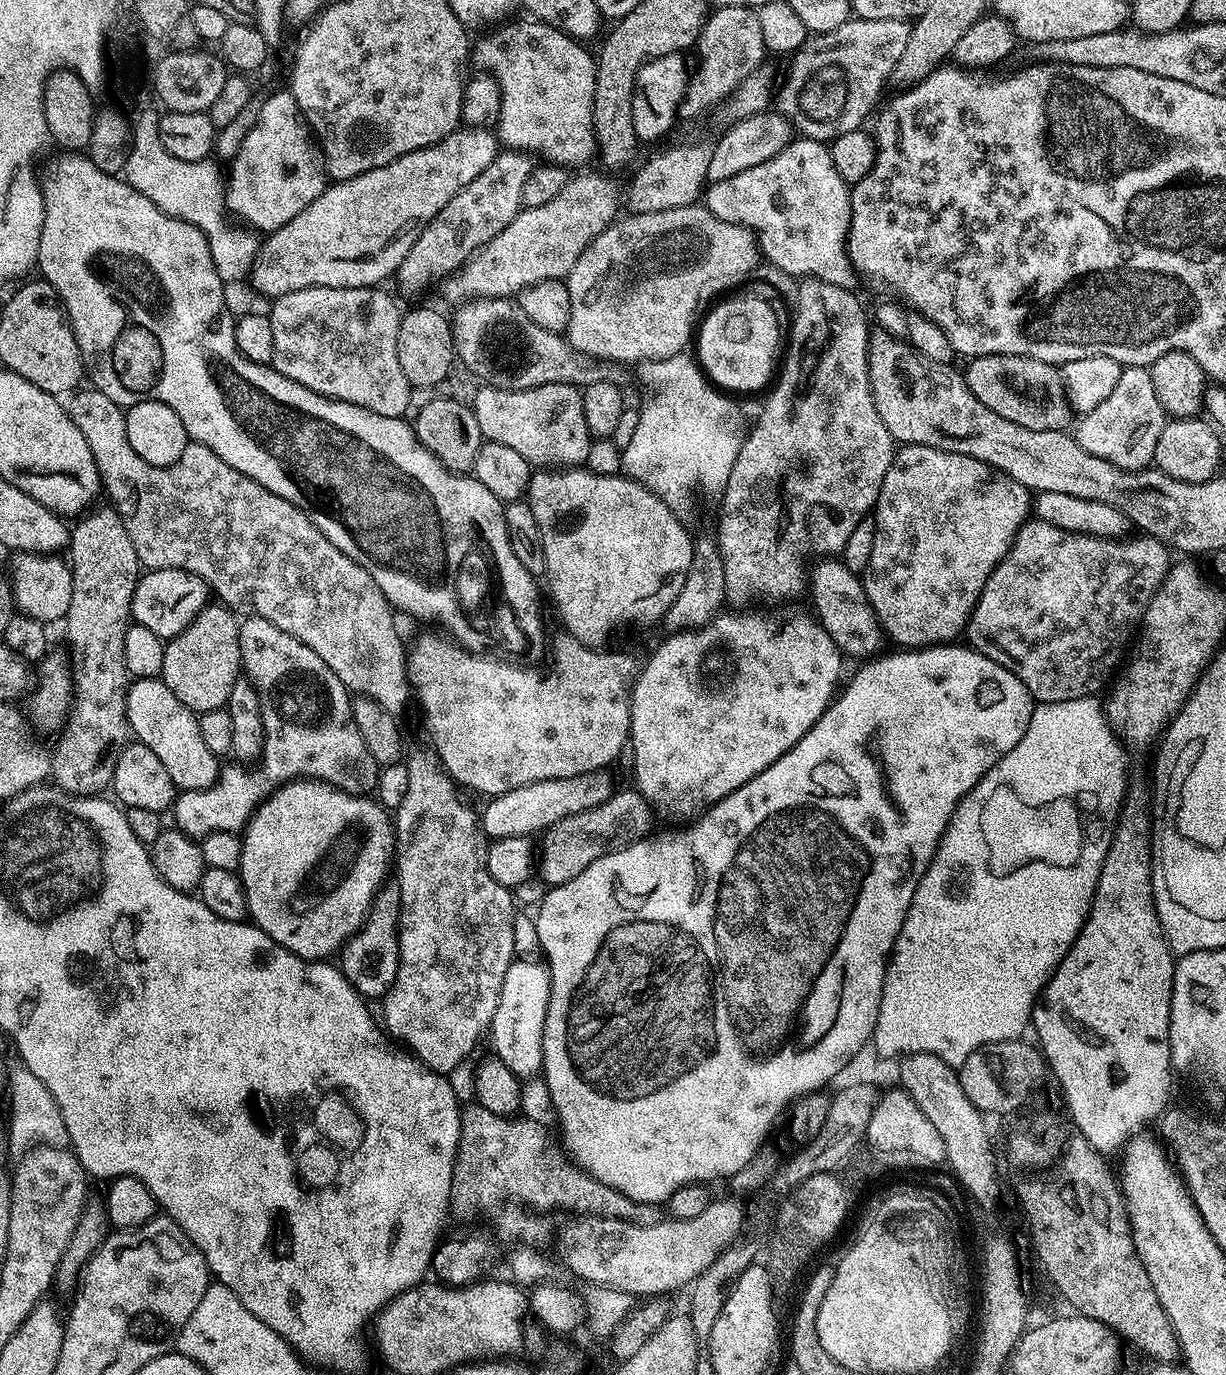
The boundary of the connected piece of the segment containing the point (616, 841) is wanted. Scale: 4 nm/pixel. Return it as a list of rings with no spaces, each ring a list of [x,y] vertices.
[[[613,791],[612,797],[602,806],[594,806],[590,810],[582,810],[582,814],[570,814],[570,818],[562,818],[562,822],[554,822],[554,826],[542,833],[538,840],[538,876],[545,880],[545,885],[555,886],[576,880],[590,862],[602,858],[611,852],[630,846],[635,840],[642,840],[653,831],[653,810],[639,791]]]

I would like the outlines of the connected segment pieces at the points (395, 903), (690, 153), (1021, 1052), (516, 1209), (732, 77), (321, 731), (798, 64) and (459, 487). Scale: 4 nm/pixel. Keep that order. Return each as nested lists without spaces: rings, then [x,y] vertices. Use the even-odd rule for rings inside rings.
[[[388,886],[379,893],[365,926],[344,945],[338,956],[338,967],[355,986],[361,997],[383,997],[396,980],[400,969],[400,889]]]
[[[680,140],[669,148],[660,148],[640,169],[632,180],[628,200],[632,203],[631,211],[657,212],[674,210],[687,204],[697,203],[705,191],[710,170],[711,147],[700,140]]]
[[[1021,1038],[987,1044],[974,1050],[974,1054],[970,1054],[966,1058],[966,1062],[959,1065],[958,1075],[962,1082],[962,1090],[966,1090],[966,1098],[970,1098],[970,1102],[974,1102],[974,1106],[980,1112],[985,1114],[993,1112],[996,1116],[1004,1116],[1007,1112],[1016,1112],[1043,1086],[1044,1075],[1047,1077],[1050,1072],[1044,1059],[1044,1053],[1035,1043],[1029,1042],[1027,1044],[1026,1041],[1027,1039]]]
[[[477,1102],[469,1103],[460,1114],[460,1141],[452,1175],[452,1204],[488,1216],[502,1235],[516,1240],[512,1242],[527,1241],[524,1239],[535,1226],[539,1212],[560,1211],[581,1216],[605,1216],[634,1222],[638,1226],[654,1226],[662,1218],[661,1205],[638,1202],[626,1193],[614,1190],[614,1186],[598,1182],[598,1178],[594,1178],[589,1169],[581,1168],[559,1143],[556,1145],[552,1141],[550,1133],[552,1132],[547,1127],[538,1122],[525,1118],[499,1117]]]
[[[742,6],[716,8],[705,19],[704,28],[700,31],[699,38],[696,39],[694,52],[700,55],[700,61],[697,62],[696,68],[694,64],[691,69],[688,78],[688,87],[691,91],[687,93],[682,105],[683,115],[688,116],[700,116],[715,100],[720,100],[723,96],[731,97],[736,89],[740,87],[740,84],[765,63],[766,49],[762,42],[762,25],[758,22],[758,14],[755,10],[743,8]]]
[[[249,616],[240,620],[240,663],[243,675],[258,690],[262,706],[264,750],[258,757],[257,768],[253,772],[244,772],[243,763],[225,763],[209,788],[181,791],[174,801],[175,827],[193,838],[203,838],[216,831],[239,833],[248,827],[248,819],[258,805],[281,784],[301,778],[325,780],[352,796],[372,794],[380,780],[381,765],[376,763],[374,754],[366,750],[366,742],[362,742],[358,726],[354,726],[352,696],[348,689],[338,674],[334,674],[334,670],[330,670],[330,666],[326,666],[326,662],[322,662],[314,650],[310,650],[310,646],[298,642],[298,638],[286,634],[286,630],[278,630],[278,626],[274,626],[274,622],[266,622],[266,618]]]
[[[849,18],[842,26],[838,26],[838,30],[813,35],[787,61],[788,73],[781,84],[779,81],[778,91],[774,96],[775,111],[806,140],[830,142],[842,134],[863,129],[864,119],[868,115],[869,119],[881,103],[880,91],[888,79],[893,79],[898,58],[902,58],[902,50],[906,50],[906,42],[911,33],[911,27],[905,21],[894,18]]]
[[[64,154],[64,157],[53,166],[48,180],[46,176],[42,187],[44,221],[36,259],[38,272],[50,286],[54,286],[54,290],[60,296],[60,303],[63,304],[68,322],[76,335],[84,371],[91,387],[106,394],[106,398],[121,406],[147,400],[157,400],[170,406],[170,410],[174,410],[174,414],[182,418],[182,426],[186,426],[189,441],[214,450],[214,454],[218,454],[218,458],[222,458],[226,466],[234,466],[234,470],[246,474],[246,478],[258,482],[258,486],[270,490],[270,494],[278,494],[278,498],[286,498],[286,502],[303,510],[314,522],[314,526],[318,526],[318,530],[322,530],[322,534],[326,534],[326,538],[330,538],[330,542],[334,542],[334,546],[338,546],[338,550],[346,554],[346,558],[358,562],[358,566],[362,566],[362,570],[366,570],[366,574],[370,574],[374,582],[378,582],[382,594],[393,609],[406,611],[416,616],[420,622],[432,620],[437,625],[444,620],[456,620],[456,604],[452,604],[453,585],[440,583],[447,578],[451,568],[452,571],[459,569],[462,558],[466,558],[466,554],[473,551],[475,544],[472,543],[475,542],[476,536],[480,536],[481,542],[484,543],[481,545],[486,551],[496,552],[500,576],[504,576],[504,584],[508,584],[508,600],[512,600],[512,604],[520,608],[520,616],[542,615],[540,592],[536,589],[537,577],[531,576],[526,566],[522,566],[522,562],[514,558],[514,546],[510,546],[510,534],[506,530],[505,505],[498,498],[494,498],[494,494],[490,494],[490,490],[486,490],[482,482],[478,482],[471,474],[457,474],[444,468],[442,462],[422,446],[416,437],[415,427],[409,421],[407,424],[407,419],[374,414],[348,402],[331,400],[328,396],[318,394],[286,378],[267,364],[254,364],[245,359],[236,345],[236,320],[228,309],[227,298],[224,297],[225,281],[220,280],[218,270],[214,270],[214,260],[210,254],[207,237],[200,230],[158,210],[158,206],[154,206],[150,198],[138,194],[138,190],[130,187],[127,179],[98,170],[98,166],[94,166],[94,162],[84,154]]]

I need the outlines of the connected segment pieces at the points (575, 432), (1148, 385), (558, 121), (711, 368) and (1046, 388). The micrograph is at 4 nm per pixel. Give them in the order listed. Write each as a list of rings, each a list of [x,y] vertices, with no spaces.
[[[547,384],[530,390],[480,386],[476,397],[470,400],[470,407],[474,418],[478,418],[478,430],[485,441],[502,442],[502,446],[512,447],[533,466],[580,466],[587,461],[594,439],[592,431],[586,426],[586,414],[582,414],[583,397],[583,391],[573,384]]]
[[[1128,366],[1123,369],[1114,390],[1094,410],[1083,413],[1074,428],[1076,441],[1090,454],[1106,458],[1119,468],[1138,472],[1154,461],[1154,446],[1158,446],[1158,434],[1162,434],[1166,413],[1154,390],[1154,378],[1144,366]]]
[[[535,18],[505,22],[489,31],[480,42],[480,65],[500,83],[498,140],[505,149],[529,154],[546,152],[545,159],[561,166],[584,164],[597,155],[596,135],[592,129],[596,62],[581,41],[551,28]]]
[[[751,294],[731,296],[724,298],[729,300],[721,299],[715,305],[717,308],[705,320],[703,317],[699,325],[698,363],[713,385],[721,389],[729,388],[724,389],[729,393],[756,392],[764,387],[767,389],[778,368],[776,351],[780,348],[780,352],[782,348],[782,321],[774,318],[774,310],[770,310],[770,306],[762,298]]]
[[[1010,354],[974,356],[967,364],[968,368],[963,369],[964,381],[970,386],[974,398],[978,398],[982,406],[994,410],[994,414],[1006,418],[1006,422],[1026,426],[1026,430],[1035,432],[1062,432],[1069,427],[1068,423],[1073,423],[1074,413],[1068,397],[1064,395],[1064,377],[1057,365]]]

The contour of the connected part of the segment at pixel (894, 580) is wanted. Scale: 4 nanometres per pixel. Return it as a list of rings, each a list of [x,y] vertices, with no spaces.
[[[906,444],[903,445],[893,455],[892,457],[892,465],[890,466],[890,470],[886,470],[886,478],[882,478],[882,490],[878,494],[878,498],[876,499],[876,506],[874,509],[874,519],[876,521],[876,533],[874,534],[874,550],[870,550],[870,562],[868,563],[867,568],[864,569],[862,573],[862,579],[864,582],[864,589],[866,590],[866,598],[870,602],[870,606],[874,610],[874,614],[878,618],[878,622],[880,623],[880,627],[884,629],[884,635],[887,637],[889,641],[893,640],[893,645],[903,646],[908,650],[915,650],[917,648],[926,648],[934,644],[942,644],[945,642],[952,642],[957,639],[956,636],[965,631],[968,627],[968,620],[972,616],[972,611],[974,610],[974,606],[978,602],[978,598],[982,594],[982,590],[986,586],[986,582],[988,581],[988,576],[993,572],[995,568],[1002,562],[1002,558],[1006,555],[1007,552],[1012,549],[1012,543],[1016,541],[1016,535],[1018,534],[1018,530],[1025,522],[1030,519],[1030,513],[1034,508],[1034,496],[1033,493],[1028,491],[1026,486],[1022,486],[1018,482],[1014,482],[1014,478],[1010,478],[1004,472],[1000,472],[997,468],[991,468],[986,462],[982,462],[978,458],[970,458],[966,454],[954,454],[953,452],[947,452],[946,450],[938,450],[937,448],[931,448],[930,446],[918,446],[917,444]]]

